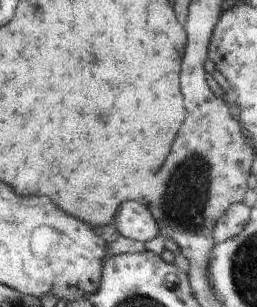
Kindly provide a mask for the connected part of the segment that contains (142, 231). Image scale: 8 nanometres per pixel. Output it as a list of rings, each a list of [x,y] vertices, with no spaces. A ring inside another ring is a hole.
[[[140,202],[124,204],[116,214],[114,224],[120,235],[140,242],[148,242],[158,234],[154,217]]]

